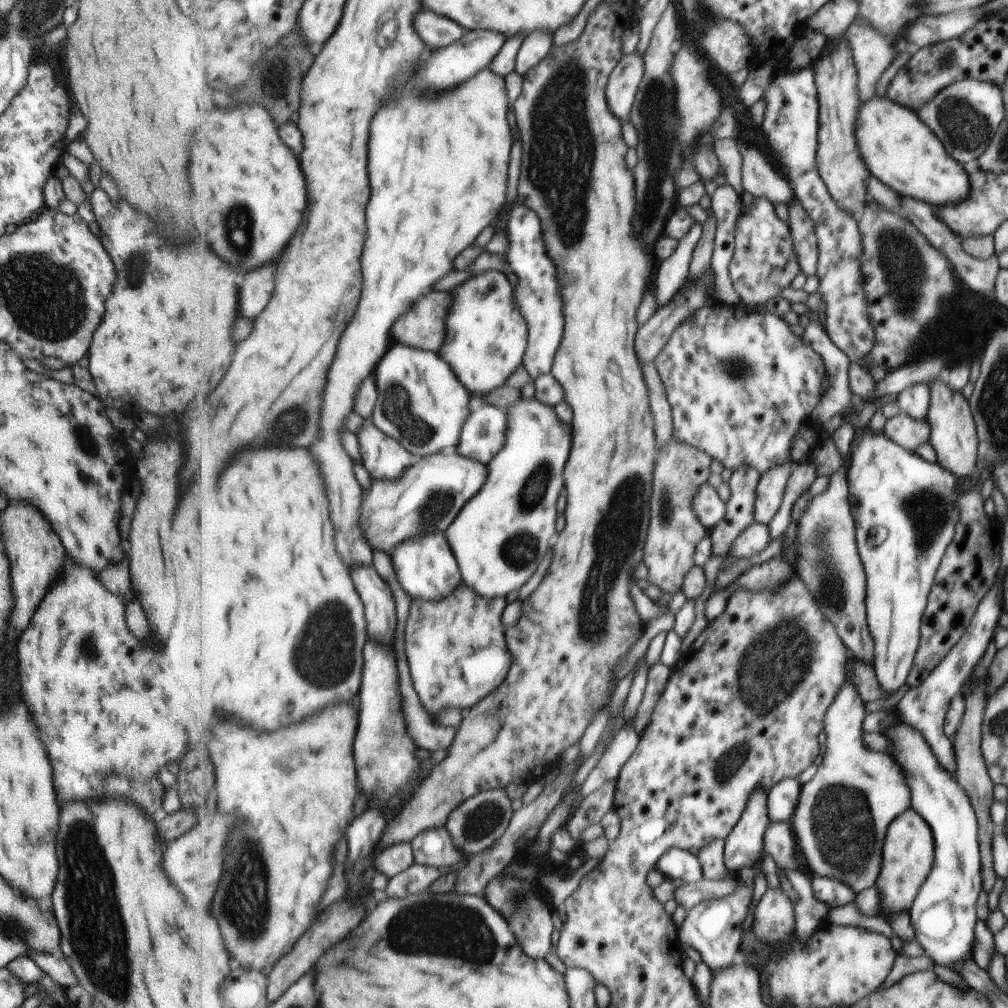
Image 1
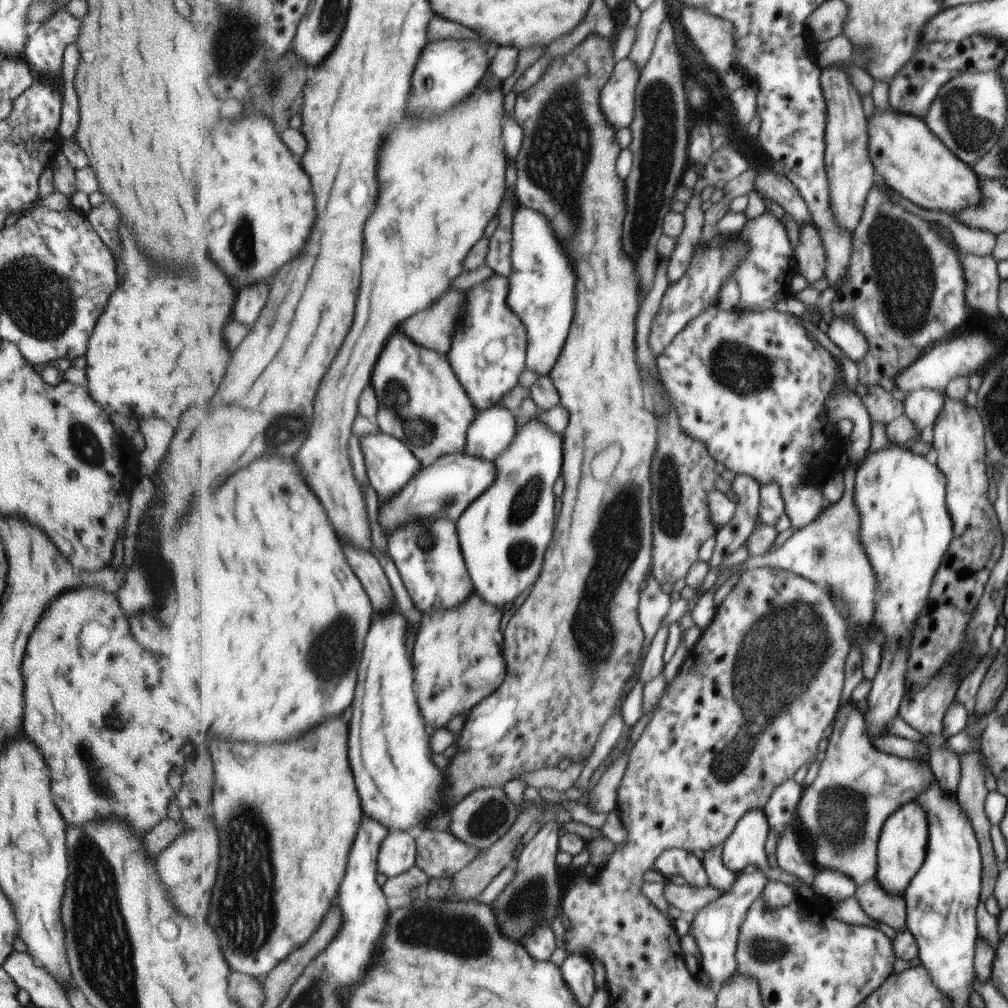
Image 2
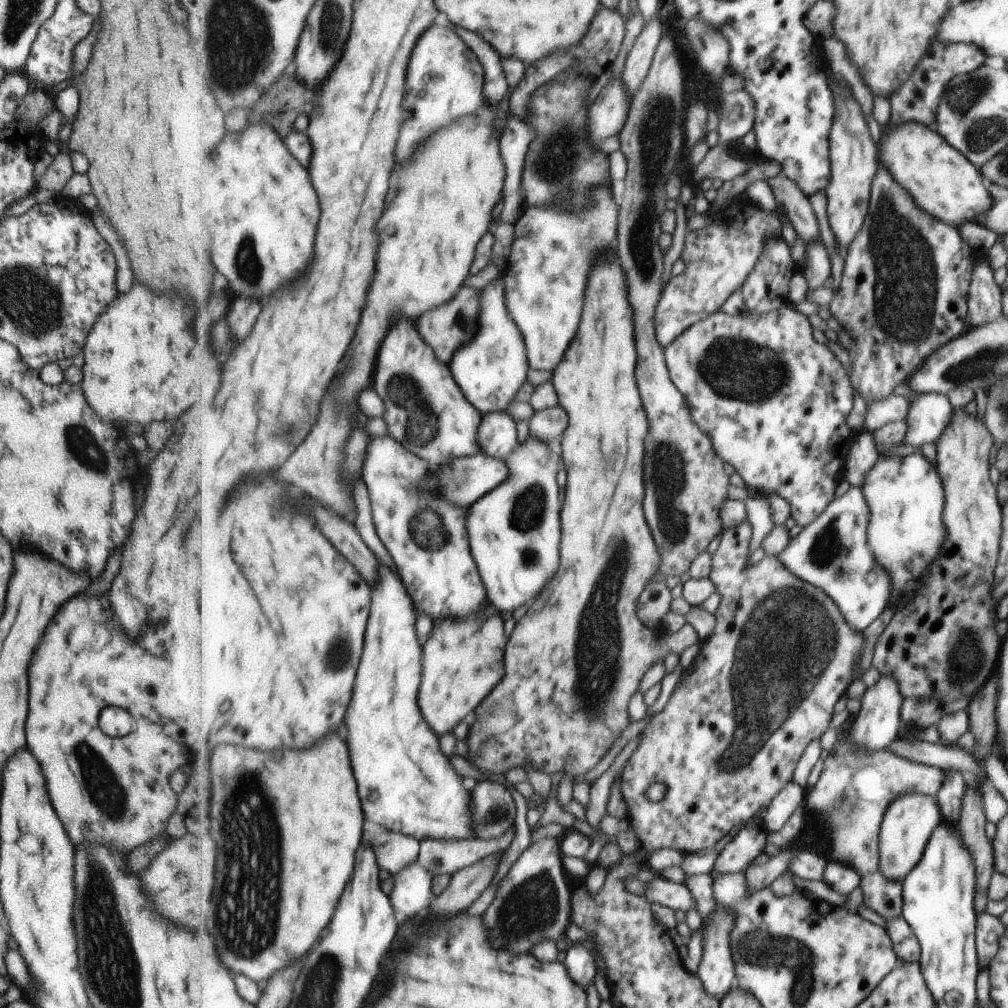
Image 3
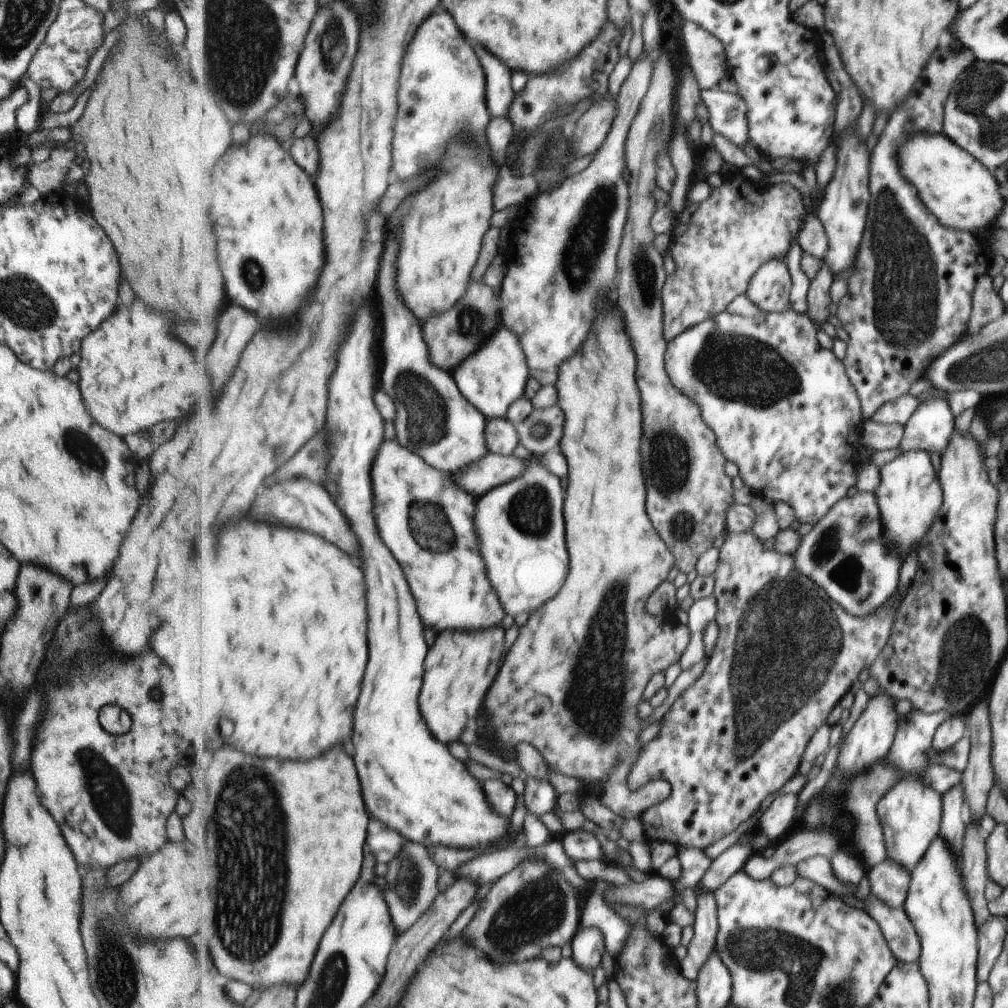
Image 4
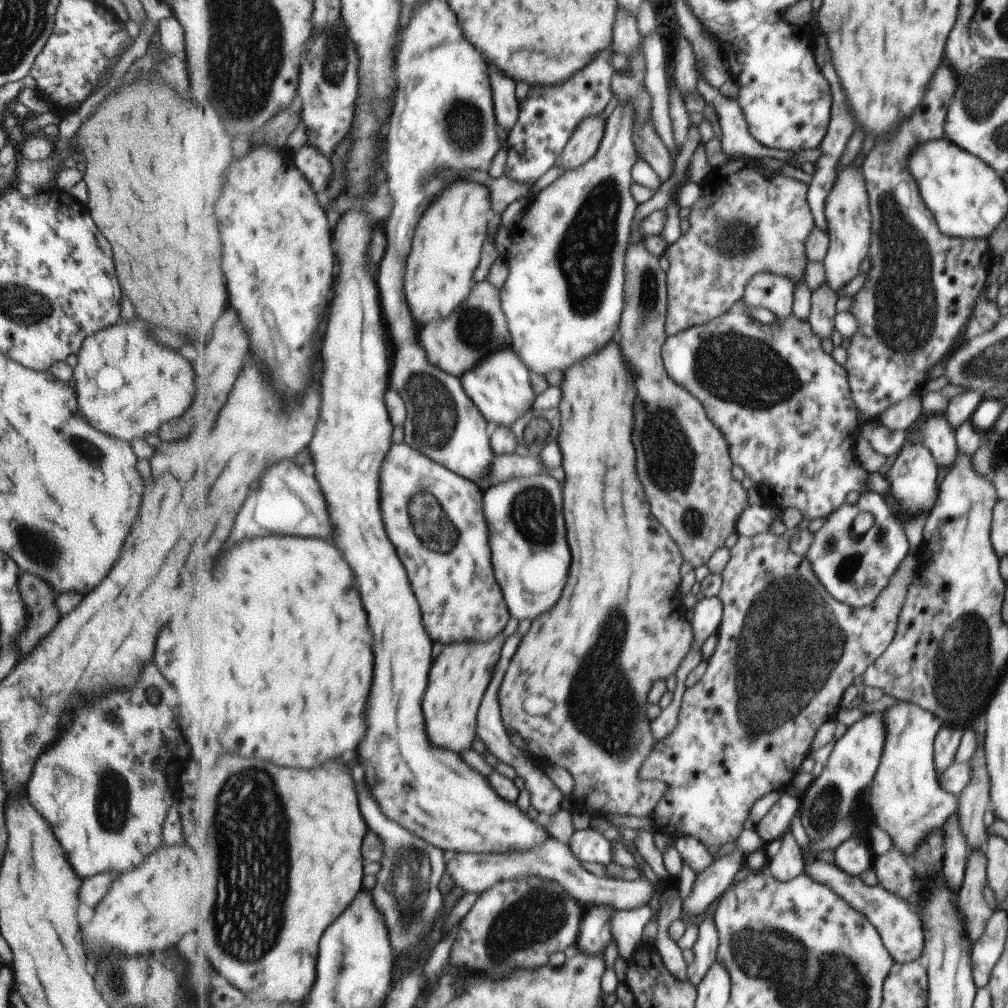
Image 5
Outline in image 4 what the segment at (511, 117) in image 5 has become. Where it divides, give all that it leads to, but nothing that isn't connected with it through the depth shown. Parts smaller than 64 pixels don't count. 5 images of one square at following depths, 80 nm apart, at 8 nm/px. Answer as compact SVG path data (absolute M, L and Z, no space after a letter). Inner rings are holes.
M475 44L477 56L481 56L481 62L485 64L485 72L489 72L489 86L487 92L489 110L493 116L509 117L509 109L516 95L512 87L511 70L509 66L499 60L495 54L491 54L485 46Z

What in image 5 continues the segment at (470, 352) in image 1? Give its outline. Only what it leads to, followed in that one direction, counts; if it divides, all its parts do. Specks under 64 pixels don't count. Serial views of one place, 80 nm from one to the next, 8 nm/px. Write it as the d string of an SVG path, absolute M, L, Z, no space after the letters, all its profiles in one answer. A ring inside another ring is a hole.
M503 347L477 363L473 370L465 372L461 382L469 398L475 402L477 408L484 413L489 424L494 426L505 425L512 427L514 422L534 408L536 398L532 370L525 364L521 355L513 347Z

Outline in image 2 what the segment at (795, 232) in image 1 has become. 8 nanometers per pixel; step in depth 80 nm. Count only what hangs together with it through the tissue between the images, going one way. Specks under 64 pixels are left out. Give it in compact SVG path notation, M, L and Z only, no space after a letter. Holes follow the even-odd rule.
M813 223L799 226L798 243L795 246L800 274L810 284L826 278L826 250L822 236Z

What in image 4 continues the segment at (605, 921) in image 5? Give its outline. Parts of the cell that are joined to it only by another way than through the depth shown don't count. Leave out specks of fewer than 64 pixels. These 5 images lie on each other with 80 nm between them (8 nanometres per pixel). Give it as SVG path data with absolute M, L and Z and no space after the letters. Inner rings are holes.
M581 927L570 943L571 958L587 972L595 972L601 964L605 938L599 928Z

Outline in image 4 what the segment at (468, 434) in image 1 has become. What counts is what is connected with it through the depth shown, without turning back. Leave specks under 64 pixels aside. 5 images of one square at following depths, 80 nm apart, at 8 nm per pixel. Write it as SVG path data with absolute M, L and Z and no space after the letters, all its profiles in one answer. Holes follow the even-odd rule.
M505 417L488 419L486 436L489 452L500 455L513 454L520 442L520 433L516 425Z

